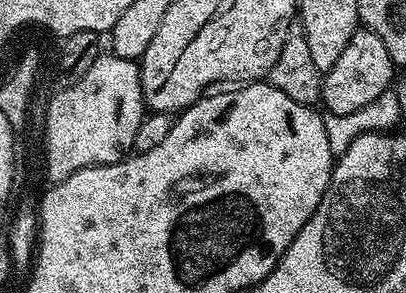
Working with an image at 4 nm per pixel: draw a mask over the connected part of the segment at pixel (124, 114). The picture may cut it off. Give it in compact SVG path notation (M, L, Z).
M103 52L92 67L80 76L78 82L59 88L54 98L49 98L51 106L49 128L49 166L47 175L51 182L68 179L76 171L87 169L89 165L111 165L121 161L134 148L136 130L148 112L142 97L142 71L138 61L129 61L114 56L113 52Z

